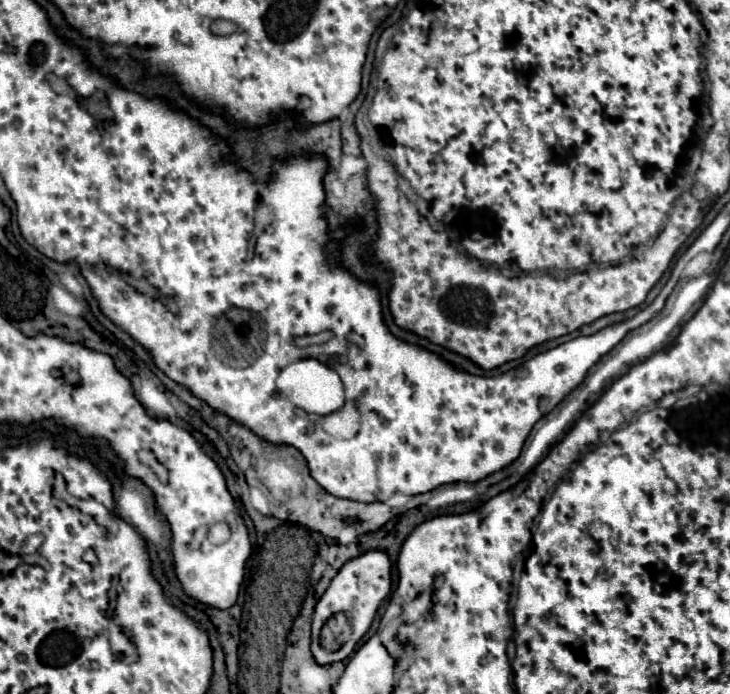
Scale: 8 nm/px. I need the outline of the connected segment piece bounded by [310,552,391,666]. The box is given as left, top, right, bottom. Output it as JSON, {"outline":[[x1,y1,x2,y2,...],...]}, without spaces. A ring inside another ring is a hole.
{"outline":[[365,552,363,556,359,556,359,560,347,562,333,578,326,592,319,598,319,602,315,606,315,612,313,612,310,649,315,662,323,666,347,658,353,652,355,644,369,630,369,626,375,618,375,612,377,612,381,600,389,594,389,590,391,590,391,562,389,562,389,556,385,552],[339,612,343,612,351,620,353,634,351,634,351,640,345,643,339,652,327,652,320,645,320,629,333,614,339,614]]}

